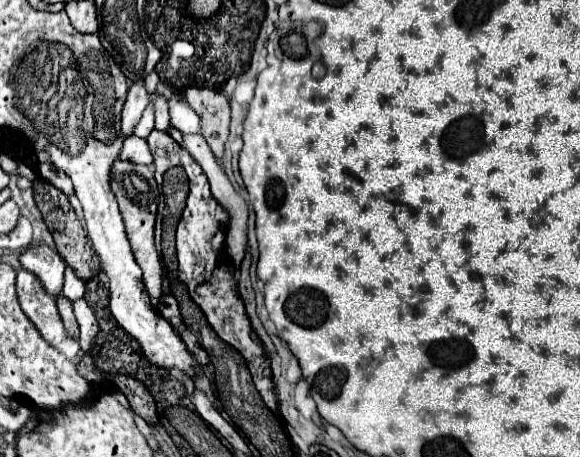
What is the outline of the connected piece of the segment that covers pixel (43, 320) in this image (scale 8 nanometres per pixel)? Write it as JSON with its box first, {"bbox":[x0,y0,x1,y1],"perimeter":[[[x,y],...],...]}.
{"bbox":[16,272,80,362],"perimeter":[[[18,272],[18,282],[16,282],[16,292],[20,306],[24,314],[30,318],[30,322],[36,326],[40,336],[58,352],[62,352],[66,358],[72,362],[78,360],[80,356],[80,344],[78,340],[70,338],[62,326],[62,318],[56,308],[56,296],[48,294],[32,274],[28,272]]]}

